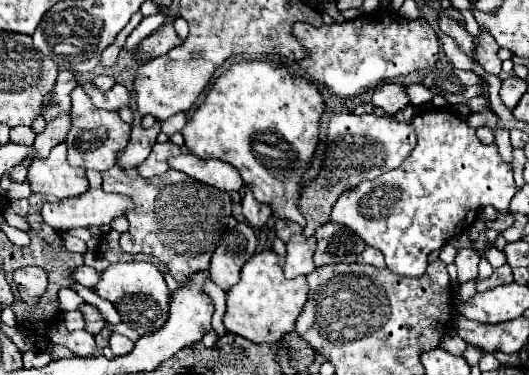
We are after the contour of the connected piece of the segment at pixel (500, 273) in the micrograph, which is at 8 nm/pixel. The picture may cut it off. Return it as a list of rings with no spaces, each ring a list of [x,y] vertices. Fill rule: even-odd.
[[[503,264],[501,268],[493,270],[493,276],[491,278],[485,278],[485,280],[477,280],[477,290],[483,292],[483,290],[489,290],[489,288],[495,288],[495,286],[501,286],[501,284],[509,284],[513,282],[513,274],[511,274],[511,266],[509,264]]]

